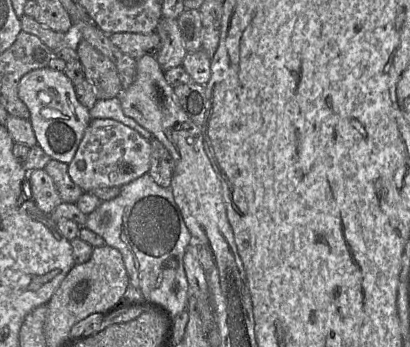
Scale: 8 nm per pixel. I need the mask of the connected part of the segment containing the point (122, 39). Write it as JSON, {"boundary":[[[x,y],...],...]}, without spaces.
{"boundary":[[[119,32],[109,34],[110,41],[117,46],[123,53],[134,59],[144,55],[156,57],[161,41],[156,32],[152,33],[129,33]]]}

